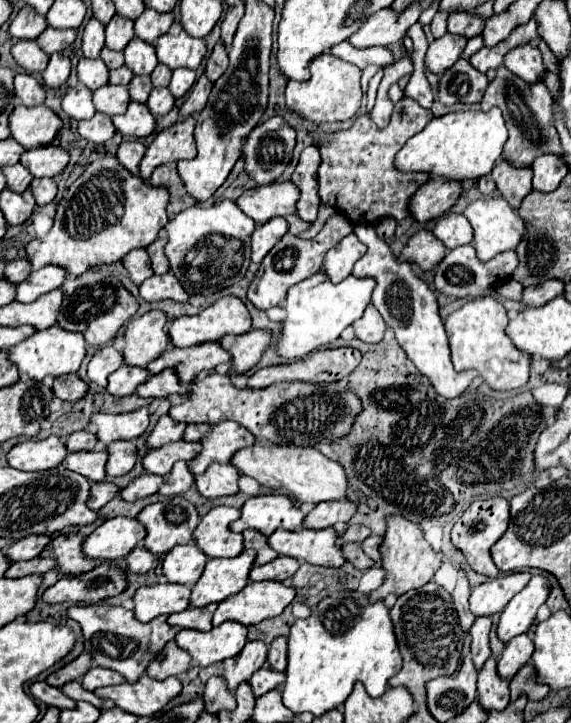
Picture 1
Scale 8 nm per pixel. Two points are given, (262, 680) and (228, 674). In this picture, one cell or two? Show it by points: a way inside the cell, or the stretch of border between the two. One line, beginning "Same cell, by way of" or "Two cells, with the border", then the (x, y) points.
Two cells, with the border (249, 682), (249, 679), (251, 679), (251, 677), (255, 674), (255, 671), (258, 671), (259, 669), (261, 669), (261, 667), (264, 667), (266, 664)

